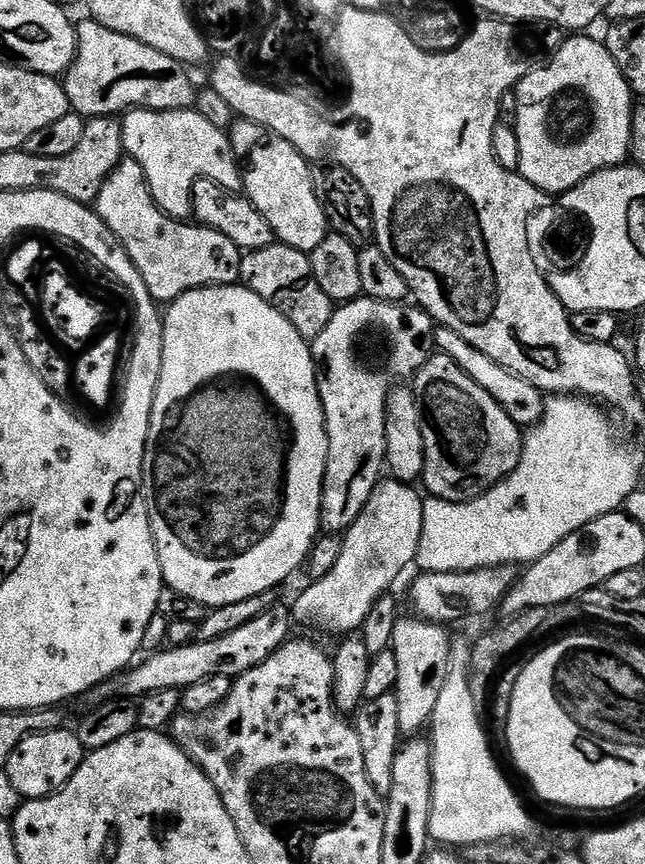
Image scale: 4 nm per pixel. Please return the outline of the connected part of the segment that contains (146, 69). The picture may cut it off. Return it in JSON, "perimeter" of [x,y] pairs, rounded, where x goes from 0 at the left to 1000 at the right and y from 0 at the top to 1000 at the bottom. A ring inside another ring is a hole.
{"perimeter":[[[130,21],[130,24],[118,28],[118,66],[96,96],[105,110],[107,126],[132,137],[184,135],[206,125],[231,125],[240,130],[284,130],[299,124],[307,110],[305,103],[298,103],[298,93],[291,89],[291,83],[293,80],[287,75],[251,63],[251,58],[233,58],[233,53],[195,39],[183,39],[146,22]]]}

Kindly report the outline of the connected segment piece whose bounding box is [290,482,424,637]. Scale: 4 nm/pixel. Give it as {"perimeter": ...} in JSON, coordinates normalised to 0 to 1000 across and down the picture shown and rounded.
{"perimeter":[[[619,558],[584,560],[561,595],[532,617],[530,641],[524,641],[518,660],[505,669],[479,675],[479,681],[450,699],[450,712],[464,726],[490,726],[496,731],[527,737],[550,733],[550,727],[563,728],[567,711],[631,660],[633,652],[643,649],[657,598],[657,579],[645,567]]]}

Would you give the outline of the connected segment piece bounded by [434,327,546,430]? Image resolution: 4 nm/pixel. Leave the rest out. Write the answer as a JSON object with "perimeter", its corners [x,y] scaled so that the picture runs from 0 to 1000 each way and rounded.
{"perimeter":[[[678,378],[674,381],[673,398],[681,411],[695,412],[722,434],[735,438],[735,442],[741,442],[741,447],[747,447],[747,451],[753,451],[753,456],[760,456],[760,461],[766,461],[766,465],[772,465],[772,470],[778,470],[778,475],[784,475],[784,479],[791,479],[794,487],[808,498],[823,497],[836,490],[843,479],[847,458],[826,444],[816,442],[816,438],[803,438],[803,433],[784,428],[747,405],[729,400],[729,396],[722,396],[722,391],[704,387],[704,382],[696,380]]]}

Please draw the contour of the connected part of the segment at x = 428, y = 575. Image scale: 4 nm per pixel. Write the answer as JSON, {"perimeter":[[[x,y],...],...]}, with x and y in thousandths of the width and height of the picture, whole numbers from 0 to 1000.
{"perimeter":[[[795,654],[774,657],[738,657],[733,662],[651,662],[639,676],[639,704],[647,714],[665,722],[702,725],[730,713],[750,713],[777,703],[781,691],[800,675],[803,662]]]}

